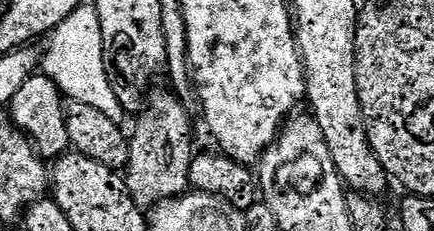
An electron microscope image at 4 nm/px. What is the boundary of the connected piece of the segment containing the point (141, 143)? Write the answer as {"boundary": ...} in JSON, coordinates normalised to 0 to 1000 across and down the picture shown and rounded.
{"boundary":[[[355,390],[329,476],[313,502],[316,537],[297,584],[297,710],[286,732],[288,797],[302,853],[327,905],[350,905],[378,861],[406,861],[438,823],[435,753],[449,667],[445,641],[445,532],[435,519],[438,468],[419,446],[396,390]]]}

